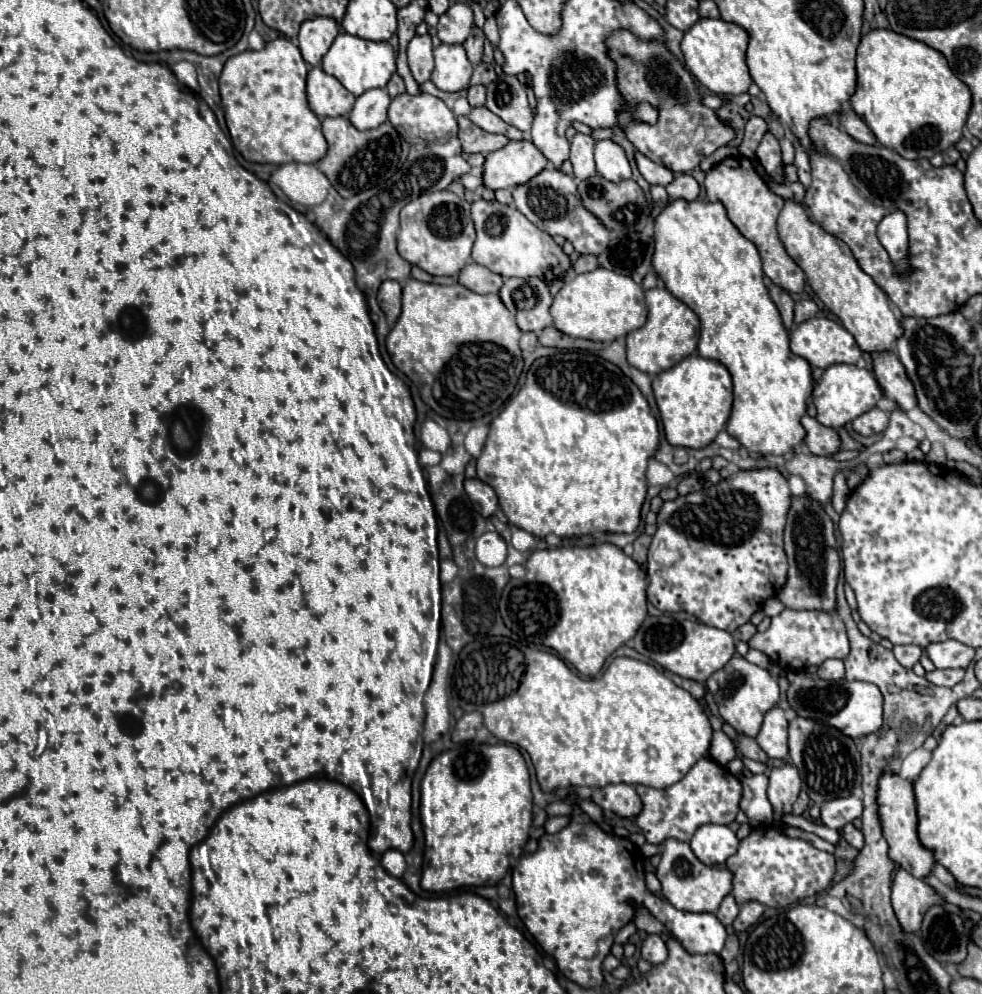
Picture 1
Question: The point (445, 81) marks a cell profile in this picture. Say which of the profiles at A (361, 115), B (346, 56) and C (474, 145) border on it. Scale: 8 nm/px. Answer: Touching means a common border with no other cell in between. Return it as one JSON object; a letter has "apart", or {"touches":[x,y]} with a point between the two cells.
{"A":"apart","B":"apart","C":"apart"}

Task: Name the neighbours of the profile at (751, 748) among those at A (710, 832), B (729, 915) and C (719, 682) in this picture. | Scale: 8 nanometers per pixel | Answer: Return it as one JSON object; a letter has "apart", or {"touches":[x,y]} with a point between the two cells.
{"A":"apart","B":"apart","C":{"touches":[746,734]}}

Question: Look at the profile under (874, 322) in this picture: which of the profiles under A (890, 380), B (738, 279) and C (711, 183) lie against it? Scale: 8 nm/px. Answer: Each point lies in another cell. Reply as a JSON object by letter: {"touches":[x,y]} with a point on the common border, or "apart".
{"A":{"touches":[881,350]},"B":"apart","C":{"touches":[784,246]}}

